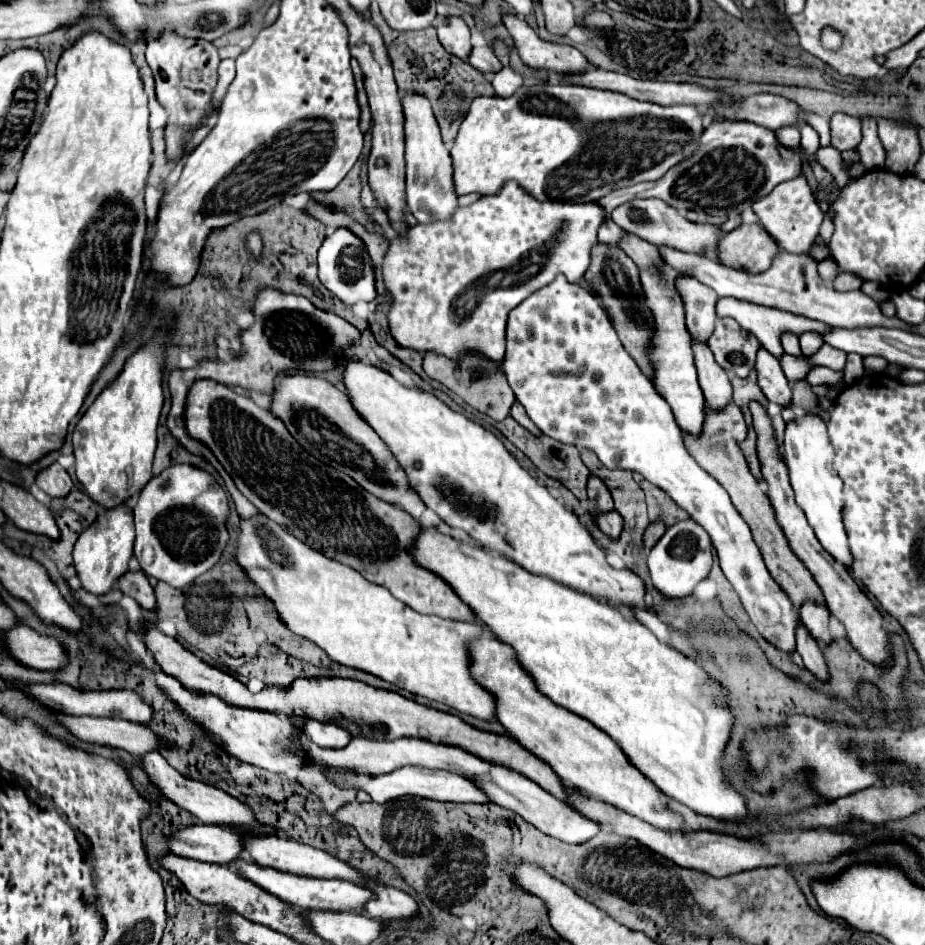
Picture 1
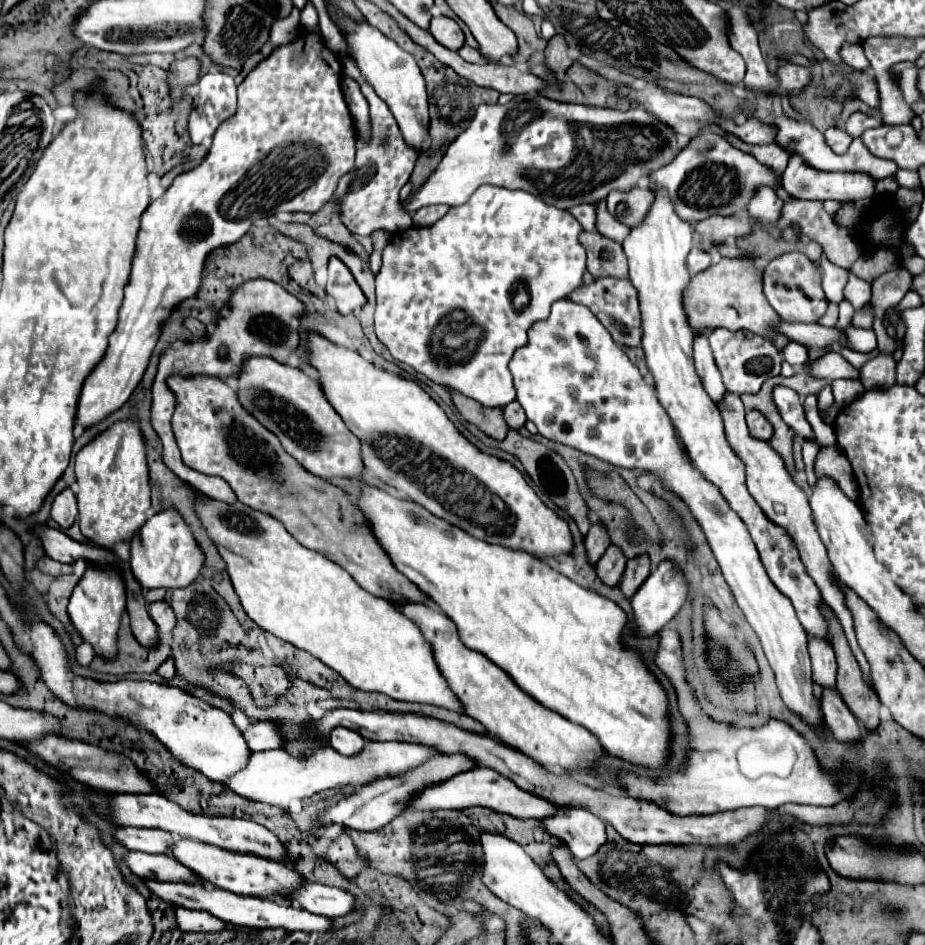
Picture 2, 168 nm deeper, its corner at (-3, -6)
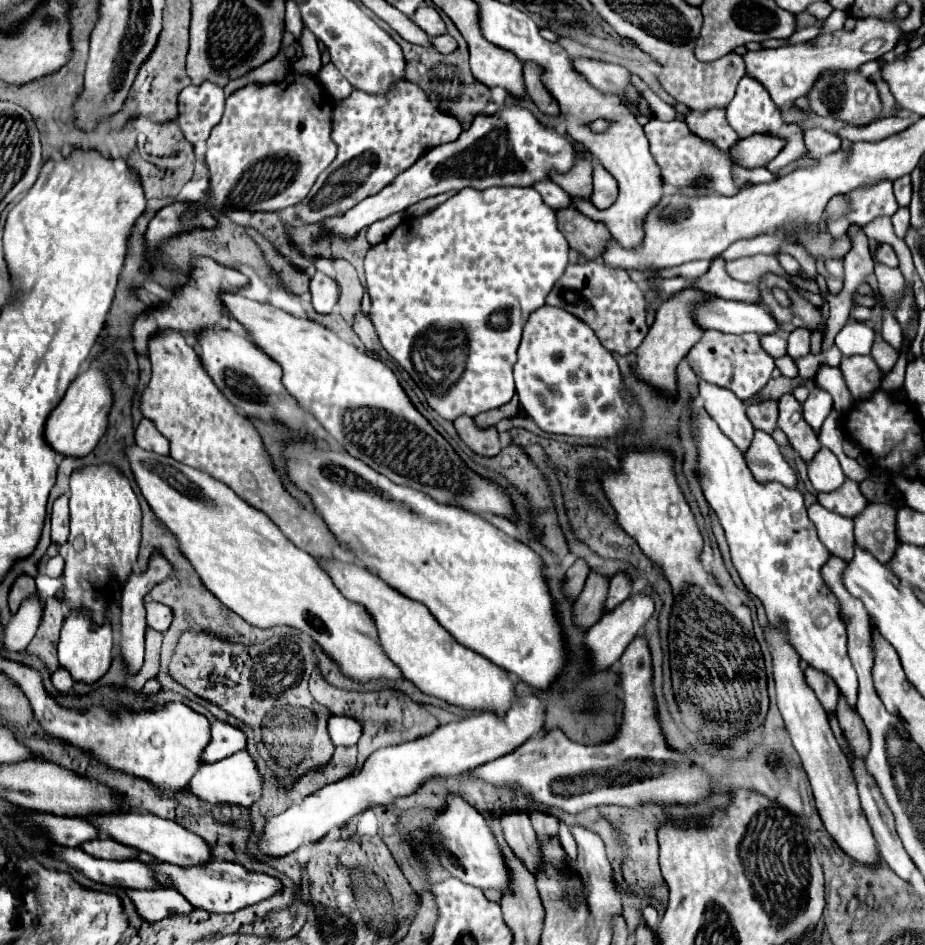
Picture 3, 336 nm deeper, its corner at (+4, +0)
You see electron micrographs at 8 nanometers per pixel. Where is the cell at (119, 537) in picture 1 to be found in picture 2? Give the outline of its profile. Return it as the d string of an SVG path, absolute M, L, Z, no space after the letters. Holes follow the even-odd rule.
M87 570L69 600L69 618L75 632L83 638L83 642L93 646L97 658L109 662L117 658L117 632L123 612L125 590L119 578L115 578L115 574L103 574L103 570Z

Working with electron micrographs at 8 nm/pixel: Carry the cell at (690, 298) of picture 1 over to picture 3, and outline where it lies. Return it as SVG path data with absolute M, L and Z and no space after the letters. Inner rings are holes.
M698 380L698 396L706 412L716 420L720 430L742 450L746 452L754 426L746 416L746 406L736 398L728 388L720 388L716 384L708 384L706 380Z

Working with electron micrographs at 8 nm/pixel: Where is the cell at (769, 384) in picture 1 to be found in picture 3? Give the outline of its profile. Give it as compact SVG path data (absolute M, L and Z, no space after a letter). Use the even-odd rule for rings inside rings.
M784 394L778 400L778 426L788 436L790 444L800 452L804 462L810 462L812 456L820 450L816 432L808 428L808 422L802 418L800 402L792 394Z

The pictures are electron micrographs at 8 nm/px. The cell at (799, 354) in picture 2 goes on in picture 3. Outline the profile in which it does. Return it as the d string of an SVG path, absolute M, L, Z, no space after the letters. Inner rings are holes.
M764 334L762 336L762 348L774 358L782 358L788 354L788 342L782 334Z

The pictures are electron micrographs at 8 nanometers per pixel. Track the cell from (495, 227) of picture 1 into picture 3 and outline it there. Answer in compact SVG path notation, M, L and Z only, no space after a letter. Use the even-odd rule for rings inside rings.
M464 188L452 198L448 198L442 206L436 210L420 216L420 218L406 218L400 226L394 228L394 232L380 244L372 246L366 254L364 270L366 270L366 286L370 292L370 320L376 328L376 334L384 346L384 350L416 380L416 384L424 390L428 404L446 420L454 420L460 414L476 416L480 412L498 408L512 400L514 396L514 378L512 378L512 364L516 360L516 348L522 338L522 328L528 320L528 316L544 306L544 300L548 292L552 290L552 284L560 280L564 274L564 268L568 266L568 240L558 230L556 224L556 210L544 204L542 196L534 188Z

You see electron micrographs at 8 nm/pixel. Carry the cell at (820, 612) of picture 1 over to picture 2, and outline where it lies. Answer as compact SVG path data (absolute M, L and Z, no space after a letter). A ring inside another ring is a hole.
M809 642L809 654L813 664L813 682L817 682L821 688L835 690L837 662L833 648L827 646L827 642Z

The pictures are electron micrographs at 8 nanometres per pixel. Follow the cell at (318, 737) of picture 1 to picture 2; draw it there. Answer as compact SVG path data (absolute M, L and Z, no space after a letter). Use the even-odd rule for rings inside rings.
M333 728L329 734L329 744L343 756L351 756L351 754L359 754L365 740L361 734L357 734L355 730L349 728Z

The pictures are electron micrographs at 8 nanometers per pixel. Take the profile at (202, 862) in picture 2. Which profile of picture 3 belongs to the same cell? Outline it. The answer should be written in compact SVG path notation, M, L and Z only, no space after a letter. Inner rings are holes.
M112 812L108 816L94 816L90 818L92 824L96 824L96 828L100 828L100 832L104 832L106 836L120 840L126 846L132 846L140 852L148 852L152 856L156 856L162 862L168 864L176 864L180 868L192 868L192 866L204 866L208 862L212 862L212 848L206 840L202 840L200 836L188 832L186 828L182 828L180 824L172 822L172 820L164 820L158 818L154 814L138 814L138 812Z

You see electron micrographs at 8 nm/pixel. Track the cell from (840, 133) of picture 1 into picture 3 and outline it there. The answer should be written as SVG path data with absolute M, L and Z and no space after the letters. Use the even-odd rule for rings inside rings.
M810 128L804 132L804 142L810 152L810 158L822 158L828 152L836 152L840 148L840 138L822 128Z

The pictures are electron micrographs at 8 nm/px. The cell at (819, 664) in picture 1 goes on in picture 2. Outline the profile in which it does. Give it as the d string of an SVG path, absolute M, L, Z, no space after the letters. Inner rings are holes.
M823 690L821 704L823 704L823 714L825 714L825 724L829 726L833 738L843 744L859 742L859 738L861 738L859 724L857 724L855 716L843 704L839 692L837 690L827 690L827 692Z

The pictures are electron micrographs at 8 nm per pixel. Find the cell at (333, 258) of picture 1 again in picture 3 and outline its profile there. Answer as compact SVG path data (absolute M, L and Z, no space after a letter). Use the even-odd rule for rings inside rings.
M316 272L310 280L310 292L312 292L312 304L314 310L320 314L330 314L340 298L340 288L336 280L326 276L324 272Z

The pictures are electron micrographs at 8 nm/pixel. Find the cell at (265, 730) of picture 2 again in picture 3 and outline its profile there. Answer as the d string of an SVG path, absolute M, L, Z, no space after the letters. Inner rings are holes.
M216 720L212 724L212 740L210 740L208 748L204 750L202 760L218 762L240 750L246 750L246 734L228 722Z

